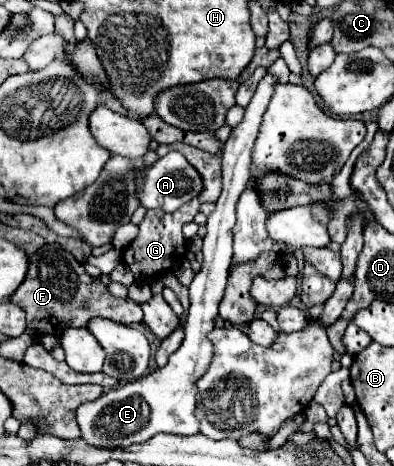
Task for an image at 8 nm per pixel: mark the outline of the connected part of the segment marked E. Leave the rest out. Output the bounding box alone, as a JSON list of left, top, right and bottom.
[77,75,275,449]

